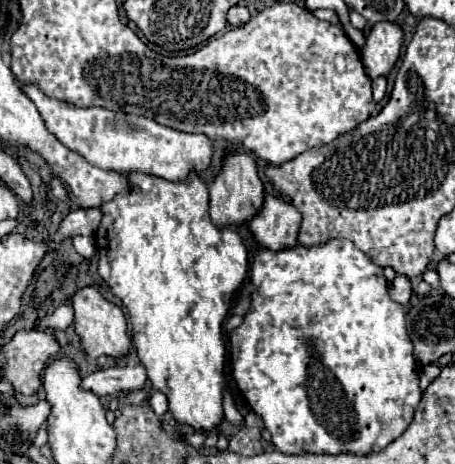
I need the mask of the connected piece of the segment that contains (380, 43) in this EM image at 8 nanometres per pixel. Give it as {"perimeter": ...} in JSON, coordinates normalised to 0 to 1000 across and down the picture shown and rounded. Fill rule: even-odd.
{"perimeter":[[[826,50],[804,80],[804,97],[791,106],[800,153],[813,170],[844,166],[862,153],[879,123],[884,63],[866,50]]]}

